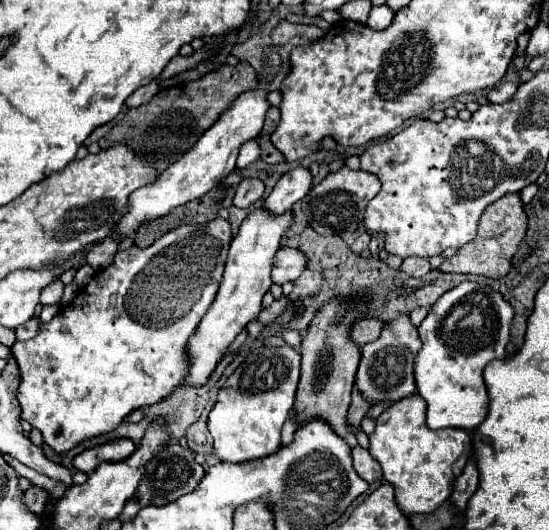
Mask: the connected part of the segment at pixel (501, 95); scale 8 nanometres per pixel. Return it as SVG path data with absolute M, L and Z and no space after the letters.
M500 82L496 84L492 90L488 90L486 98L492 102L492 104L504 104L508 102L518 90L518 84L512 84L512 82Z

